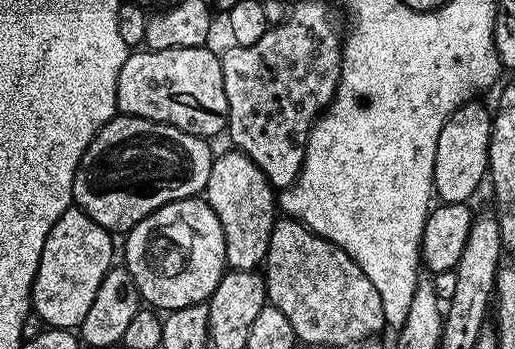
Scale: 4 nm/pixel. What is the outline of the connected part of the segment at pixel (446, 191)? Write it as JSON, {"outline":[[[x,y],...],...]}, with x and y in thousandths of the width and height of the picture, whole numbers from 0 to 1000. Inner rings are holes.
{"outline":[[[915,289],[870,335],[862,370],[854,370],[854,404],[847,404],[847,473],[843,476],[843,556],[862,582],[915,579],[913,567],[928,547],[928,533],[938,533],[948,501],[951,476],[951,358],[955,350],[955,318],[948,304],[928,295],[936,289]]]}

